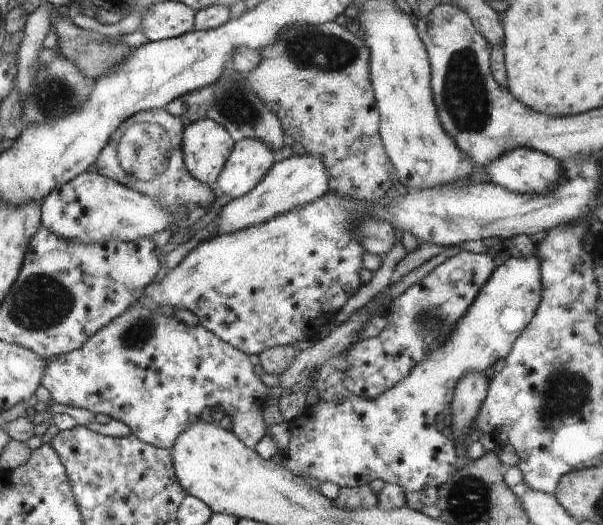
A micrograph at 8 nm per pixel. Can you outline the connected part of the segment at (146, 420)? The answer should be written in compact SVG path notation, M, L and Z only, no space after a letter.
M136 301L126 312L123 312L118 318L111 320L98 334L91 336L82 347L78 350L68 352L67 355L52 356L48 361L47 374L43 378L43 386L50 392L51 402L57 402L58 404L64 404L64 406L75 406L78 408L86 408L88 412L92 414L104 414L104 416L110 416L114 420L120 420L124 422L131 433L134 436L139 437L141 441L145 443L156 445L158 448L171 449L175 446L176 439L187 430L193 423L200 418L200 414L206 410L206 408L212 408L214 410L220 410L224 414L228 414L233 421L233 432L248 448L254 449L262 438L267 434L267 424L265 423L263 412L266 407L266 401L268 399L269 388L262 383L262 380L254 374L254 368L252 364L248 362L248 356L245 352L240 352L240 349L234 348L234 346L227 343L227 341L220 340L215 333L210 332L202 325L188 326L184 324L184 321L178 320L176 317L164 316L158 309L152 310L144 304L140 304L140 301Z

